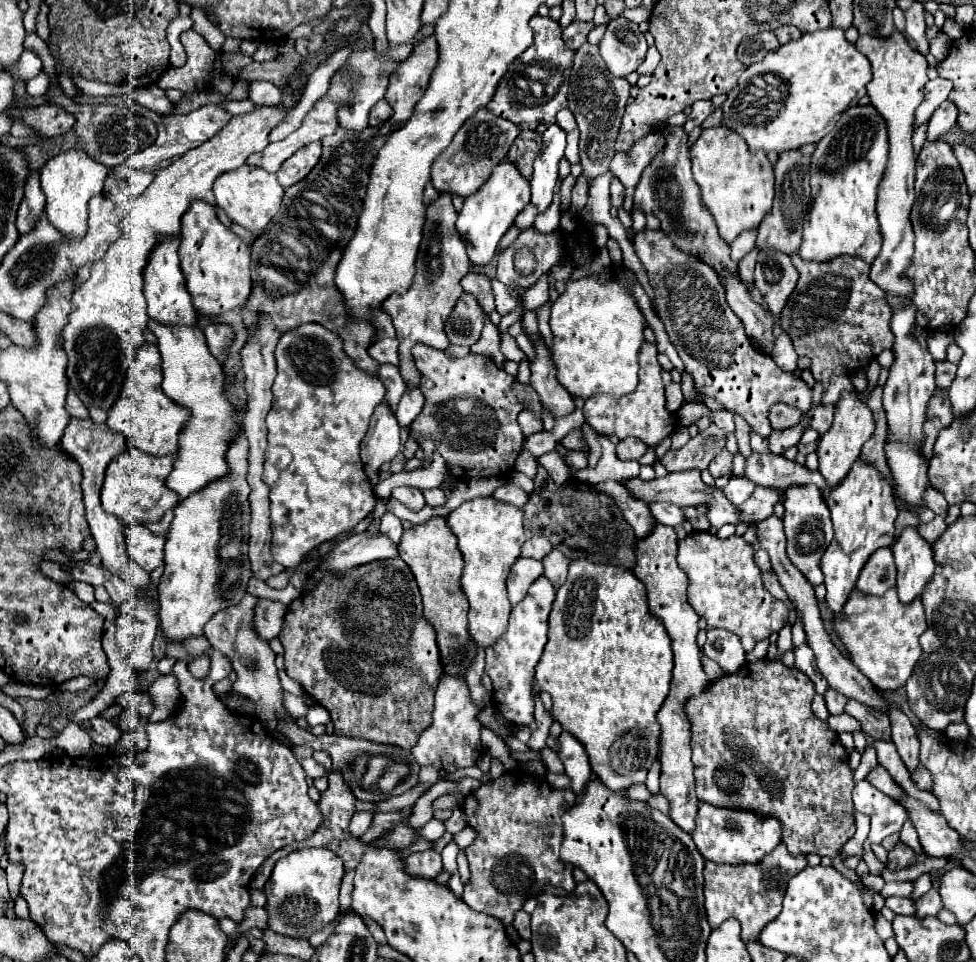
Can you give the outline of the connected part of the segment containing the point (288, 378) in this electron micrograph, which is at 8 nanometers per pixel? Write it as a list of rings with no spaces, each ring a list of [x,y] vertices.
[[[302,323],[284,331],[276,345],[276,365],[278,375],[272,385],[274,401],[266,417],[268,449],[264,455],[262,481],[270,487],[272,557],[284,567],[294,567],[308,551],[316,549],[328,537],[334,539],[354,529],[356,523],[374,509],[376,497],[360,461],[360,441],[386,389],[378,377],[358,369],[346,355],[342,337],[320,323]]]

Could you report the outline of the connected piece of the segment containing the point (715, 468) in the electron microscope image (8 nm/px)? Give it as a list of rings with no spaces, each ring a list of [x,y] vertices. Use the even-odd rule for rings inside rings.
[[[722,449],[712,461],[710,461],[710,473],[712,477],[722,477],[722,475],[732,475],[732,453],[728,449]]]

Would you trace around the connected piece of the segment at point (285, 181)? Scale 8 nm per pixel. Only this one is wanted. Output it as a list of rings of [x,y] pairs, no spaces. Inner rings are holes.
[[[320,141],[302,147],[298,153],[294,153],[290,159],[284,161],[282,169],[278,169],[276,177],[278,177],[280,185],[288,187],[288,185],[294,185],[294,183],[302,181],[312,171],[312,167],[318,163],[320,155],[322,155]]]

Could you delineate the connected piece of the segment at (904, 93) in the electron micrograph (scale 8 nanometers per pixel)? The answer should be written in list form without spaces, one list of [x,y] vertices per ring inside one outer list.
[[[896,29],[890,37],[860,35],[856,47],[872,63],[872,81],[868,85],[870,103],[886,117],[890,133],[890,165],[886,167],[886,177],[882,179],[878,193],[878,221],[884,245],[872,263],[870,279],[884,291],[912,297],[912,283],[902,279],[906,265],[910,265],[910,257],[914,253],[914,231],[908,217],[914,203],[914,165],[916,165],[912,153],[912,123],[914,123],[914,111],[924,99],[924,85],[928,81],[926,75],[928,61],[924,55],[912,49],[906,35]]]

